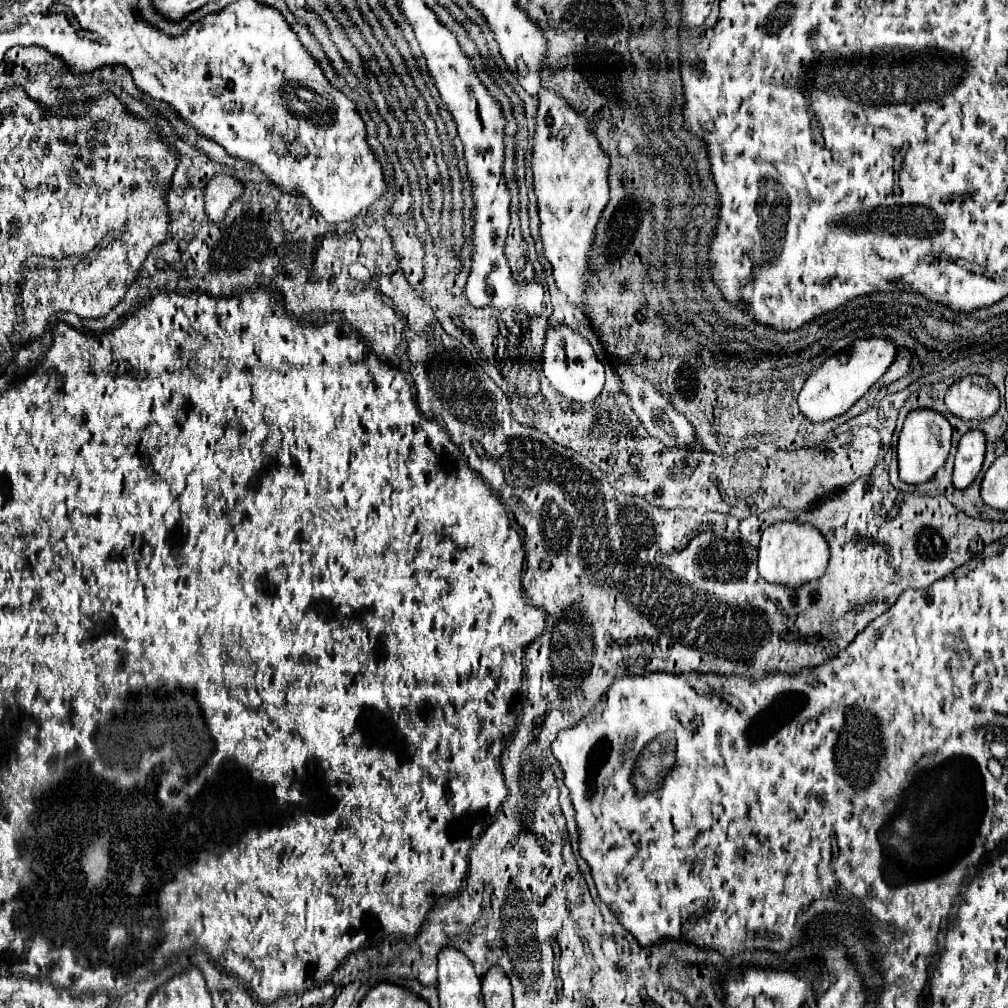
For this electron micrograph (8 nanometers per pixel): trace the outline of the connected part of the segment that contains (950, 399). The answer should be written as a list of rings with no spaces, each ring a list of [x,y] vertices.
[[[972,374],[948,388],[946,406],[960,420],[984,420],[1000,408],[1000,394],[986,376]]]

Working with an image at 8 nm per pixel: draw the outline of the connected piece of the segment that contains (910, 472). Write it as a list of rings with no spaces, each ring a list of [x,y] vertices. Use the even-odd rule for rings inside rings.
[[[928,408],[912,410],[904,420],[904,428],[898,440],[900,480],[904,480],[906,484],[922,484],[932,480],[934,474],[944,466],[948,458],[950,440],[952,440],[952,426],[940,412]]]

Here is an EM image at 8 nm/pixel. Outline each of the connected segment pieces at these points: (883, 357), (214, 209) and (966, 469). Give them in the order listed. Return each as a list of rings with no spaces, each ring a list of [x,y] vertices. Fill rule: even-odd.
[[[874,336],[874,338],[858,340],[848,350],[826,358],[826,362],[822,366],[818,366],[808,376],[804,388],[798,396],[800,410],[804,410],[804,416],[808,416],[808,420],[812,420],[812,422],[824,422],[824,420],[842,416],[894,364],[896,356],[898,356],[898,348],[886,336]]]
[[[216,174],[212,180],[208,180],[204,188],[206,216],[214,224],[218,224],[226,216],[226,210],[232,206],[232,202],[240,200],[242,194],[244,194],[242,182],[226,174]]]
[[[978,428],[968,430],[968,434],[964,434],[962,440],[958,442],[954,474],[952,474],[952,482],[956,488],[964,490],[974,482],[974,478],[982,468],[984,454],[986,454],[984,434]]]

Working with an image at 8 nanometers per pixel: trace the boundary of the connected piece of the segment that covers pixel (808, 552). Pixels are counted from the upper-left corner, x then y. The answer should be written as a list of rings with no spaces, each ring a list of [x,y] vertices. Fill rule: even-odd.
[[[776,522],[764,530],[758,546],[758,572],[764,580],[800,586],[818,580],[828,566],[828,544],[818,528],[800,522]]]

